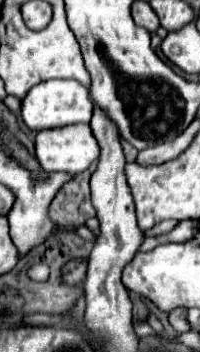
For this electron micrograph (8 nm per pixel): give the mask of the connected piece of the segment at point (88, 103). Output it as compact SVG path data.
M52 79L44 81L30 89L30 93L22 101L22 119L28 125L28 129L42 131L42 129L54 129L74 123L90 123L92 119L92 99L90 91L80 85L74 79Z

